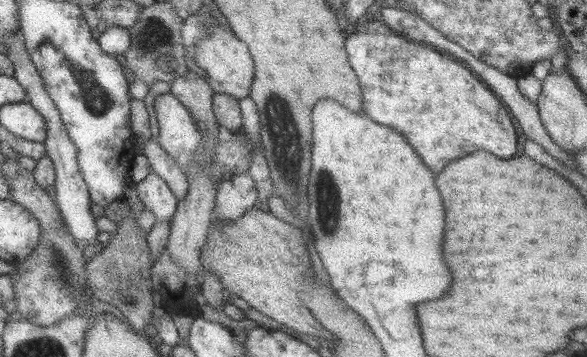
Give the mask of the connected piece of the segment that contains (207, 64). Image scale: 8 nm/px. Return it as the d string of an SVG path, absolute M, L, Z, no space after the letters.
M210 21L205 33L195 42L195 63L206 72L205 81L215 94L229 94L243 99L251 93L255 75L255 62L248 45L219 21Z

